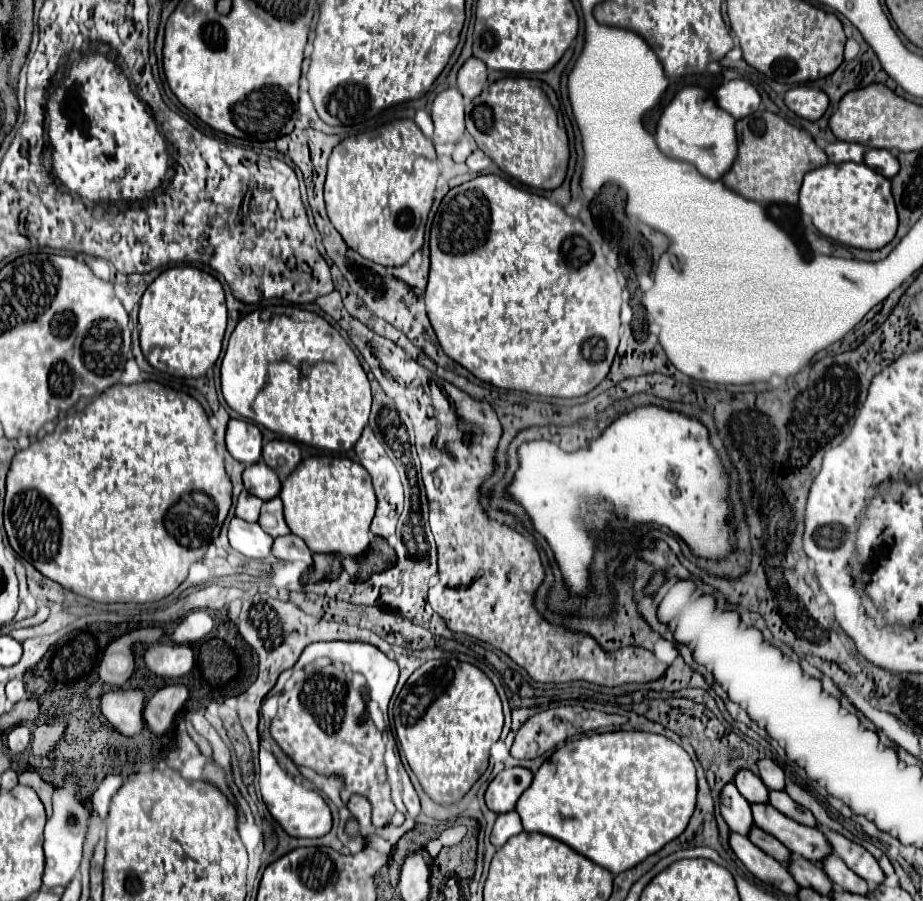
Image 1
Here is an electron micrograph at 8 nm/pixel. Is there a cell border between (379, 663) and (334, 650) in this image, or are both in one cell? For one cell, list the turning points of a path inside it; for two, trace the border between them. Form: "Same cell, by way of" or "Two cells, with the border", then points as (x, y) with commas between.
Same cell, by way of (357, 653)

